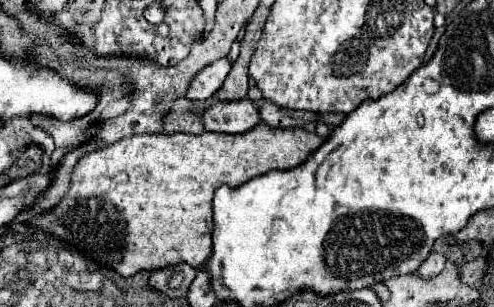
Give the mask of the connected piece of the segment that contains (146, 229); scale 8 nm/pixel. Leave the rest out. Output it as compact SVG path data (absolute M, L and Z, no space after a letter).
M258 124L246 134L134 134L116 144L90 152L80 158L74 168L72 184L66 198L48 214L32 218L30 224L54 232L66 244L78 248L106 268L122 276L132 276L140 270L160 270L180 262L192 268L202 268L212 254L212 198L220 186L238 188L240 184L262 176L270 170L290 170L306 162L326 138L306 132L304 128L270 128Z

